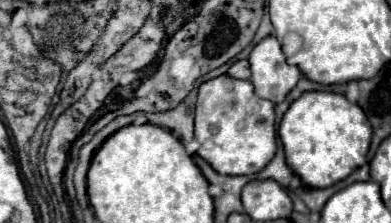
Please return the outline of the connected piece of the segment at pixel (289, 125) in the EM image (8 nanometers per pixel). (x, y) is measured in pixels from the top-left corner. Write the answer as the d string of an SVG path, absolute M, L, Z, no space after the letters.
M305 92L285 112L279 124L287 166L309 188L329 188L367 162L371 126L365 112L335 92Z

